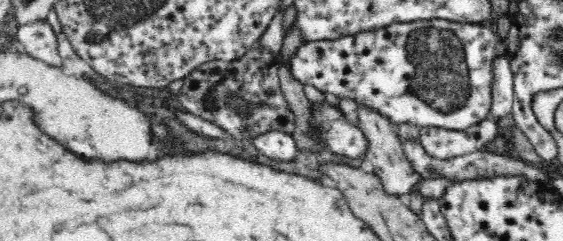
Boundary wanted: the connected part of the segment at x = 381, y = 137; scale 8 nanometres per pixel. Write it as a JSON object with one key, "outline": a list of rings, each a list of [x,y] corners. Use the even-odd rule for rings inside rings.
{"outline":[[[360,106],[360,130],[364,132],[364,136],[368,138],[370,146],[368,146],[368,152],[364,154],[364,158],[368,158],[372,164],[374,164],[374,174],[380,178],[384,190],[388,194],[394,194],[394,196],[410,196],[414,192],[416,186],[422,184],[424,176],[420,176],[420,172],[414,170],[412,162],[406,158],[404,150],[402,150],[402,144],[400,144],[400,138],[396,134],[396,126],[382,114],[370,110],[370,108],[364,108]]]}

